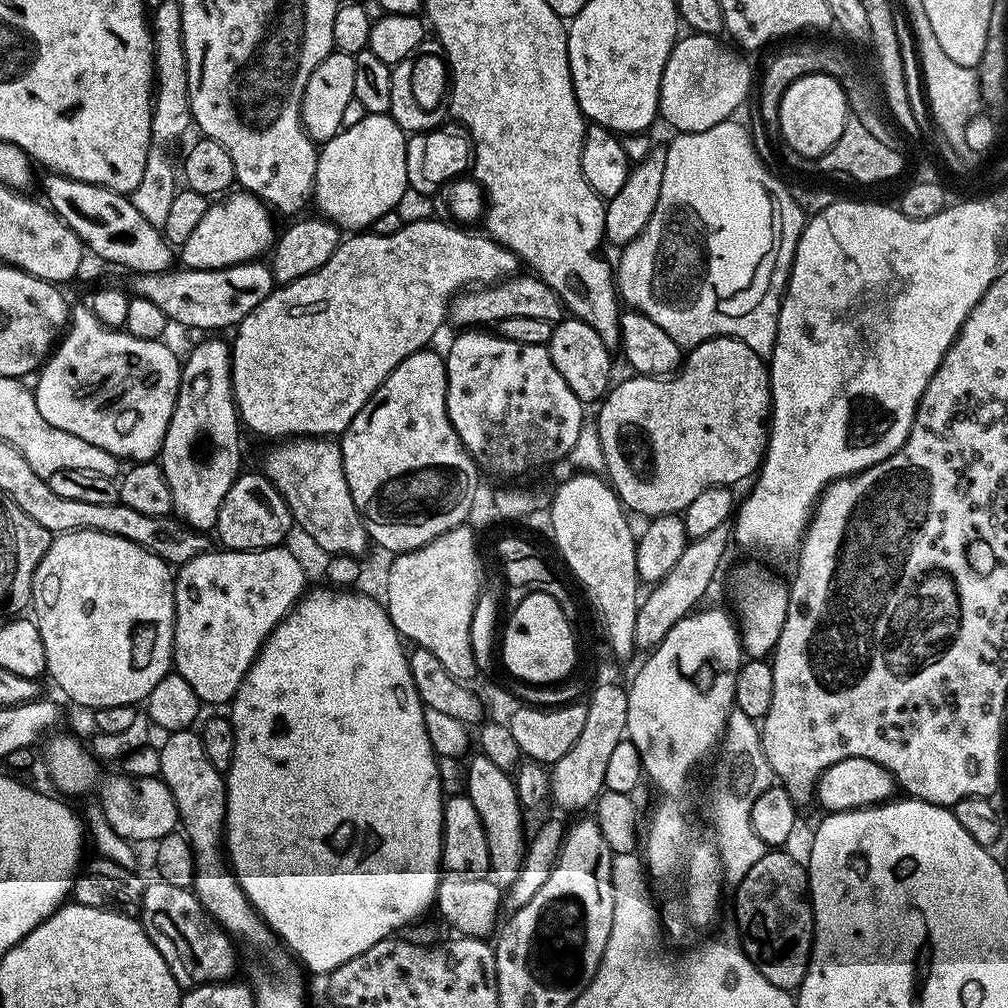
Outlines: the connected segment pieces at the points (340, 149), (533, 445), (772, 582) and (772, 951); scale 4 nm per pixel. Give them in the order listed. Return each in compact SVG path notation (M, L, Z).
M361 115L357 124L349 123L334 138L323 141L316 158L316 177L312 182L311 199L321 217L332 221L341 230L368 230L382 214L395 210L398 198L409 188L406 174L406 134L391 115Z
M464 330L459 335L446 351L444 361L448 379L446 406L450 422L477 469L485 468L490 475L504 480L500 482L512 482L515 476L524 476L531 468L552 464L563 456L571 457L574 442L586 426L586 404L566 386L562 374L554 370L547 347L522 346L522 342L510 342L492 330Z
M744 564L732 576L732 604L743 651L752 658L767 657L776 647L786 622L788 584L752 564Z
M788 850L765 851L754 866L742 878L742 882L735 885L736 892L736 921L734 927L738 933L738 939L744 946L744 955L754 962L754 966L770 982L779 988L789 990L799 989L804 981L804 975L808 969L808 960L812 956L812 937L814 925L812 922L812 902L808 895L808 873L805 865L800 864L791 856Z

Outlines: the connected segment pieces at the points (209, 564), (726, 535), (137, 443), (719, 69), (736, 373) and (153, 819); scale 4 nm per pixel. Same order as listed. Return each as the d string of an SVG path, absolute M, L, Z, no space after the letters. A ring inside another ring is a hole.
M288 546L259 548L253 552L233 552L205 550L186 563L179 565L174 579L174 602L176 621L174 622L174 642L172 643L172 663L174 671L194 689L194 694L205 704L227 705L245 674L256 661L260 647L280 621L300 603L305 595L304 564L288 549Z
M729 521L717 529L710 530L702 538L691 540L678 558L674 569L665 578L653 585L648 596L639 603L635 618L635 647L651 650L664 640L666 634L682 617L698 605L698 600L707 592L718 566L732 540L732 526ZM698 602L698 603L697 603Z
M73 307L62 339L35 377L34 395L38 414L42 414L50 426L58 426L58 430L66 430L66 434L74 434L74 438L83 438L93 446L102 446L102 450L110 450L110 454L121 461L152 462L159 457L170 418L174 414L181 367L181 357L176 357L159 339L132 337L128 331L103 324L92 313L91 307Z
M693 32L687 35L677 39L659 84L659 117L677 133L701 132L729 119L734 114L732 112L745 100L752 80L747 62L720 44L721 41L717 37Z
M716 336L713 340L697 344L695 348L691 349L683 357L678 371L667 378L639 374L632 374L629 377L629 380L622 381L620 385L617 383L603 397L602 403L599 405L599 407L601 406L600 413L597 414L596 421L594 421L596 433L602 442L607 479L610 481L612 489L616 491L616 495L620 497L620 503L629 513L641 512L644 518L675 516L683 513L684 508L690 506L690 502L694 502L694 498L698 498L698 494L702 494L702 490L721 486L736 486L739 480L746 479L745 481L747 481L749 478L755 477L760 465L764 462L764 452L768 448L772 410L772 382L770 368L765 357L750 350L750 346L746 346L746 342L735 340L729 336Z
M126 774L112 776L100 786L101 813L104 820L119 837L132 844L157 842L175 831L179 825L177 803L164 781L159 777L130 777Z

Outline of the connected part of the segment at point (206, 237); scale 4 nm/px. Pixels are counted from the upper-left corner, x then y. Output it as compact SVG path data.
M243 190L233 191L209 203L206 214L202 214L202 222L198 222L194 234L190 234L190 238L186 238L186 242L179 249L179 259L180 256L184 259L181 260L183 267L210 270L246 264L263 257L260 255L269 251L274 240L272 220L268 215L270 212L264 202Z

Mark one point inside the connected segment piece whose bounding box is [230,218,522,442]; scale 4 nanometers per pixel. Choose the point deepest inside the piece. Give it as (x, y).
(304, 361)

